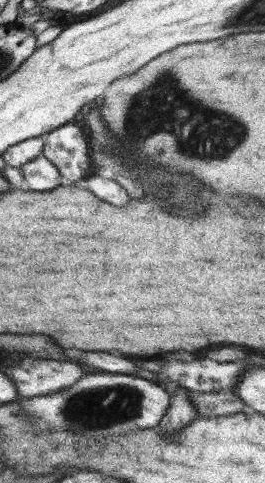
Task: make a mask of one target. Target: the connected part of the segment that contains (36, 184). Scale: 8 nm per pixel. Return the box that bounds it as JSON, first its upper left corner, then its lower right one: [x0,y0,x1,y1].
[21,155,68,191]

